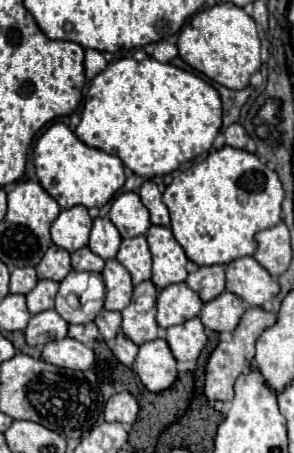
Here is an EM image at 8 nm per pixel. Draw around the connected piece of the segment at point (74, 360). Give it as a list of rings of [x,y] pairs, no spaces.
[[[60,339],[46,343],[42,349],[42,359],[56,367],[86,371],[94,363],[94,351],[76,339]]]

